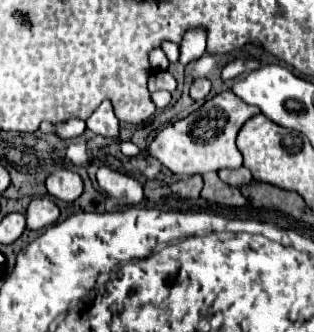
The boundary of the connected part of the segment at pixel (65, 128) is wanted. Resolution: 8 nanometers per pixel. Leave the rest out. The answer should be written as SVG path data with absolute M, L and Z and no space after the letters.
M77 118L61 122L61 124L51 124L51 122L41 124L41 132L55 132L61 138L75 138L75 136L83 134L83 130L85 130L85 122L77 120Z

